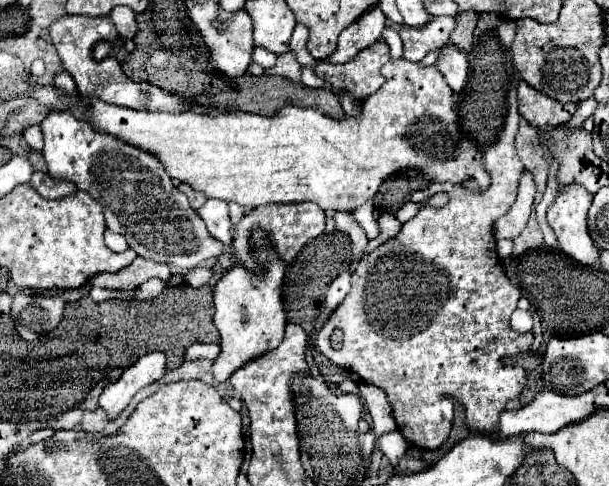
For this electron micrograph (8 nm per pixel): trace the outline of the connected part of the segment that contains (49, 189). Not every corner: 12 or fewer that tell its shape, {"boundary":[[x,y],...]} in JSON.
{"boundary":[[35,172],[33,186],[43,198],[63,198],[77,192],[69,182],[53,182]]}

